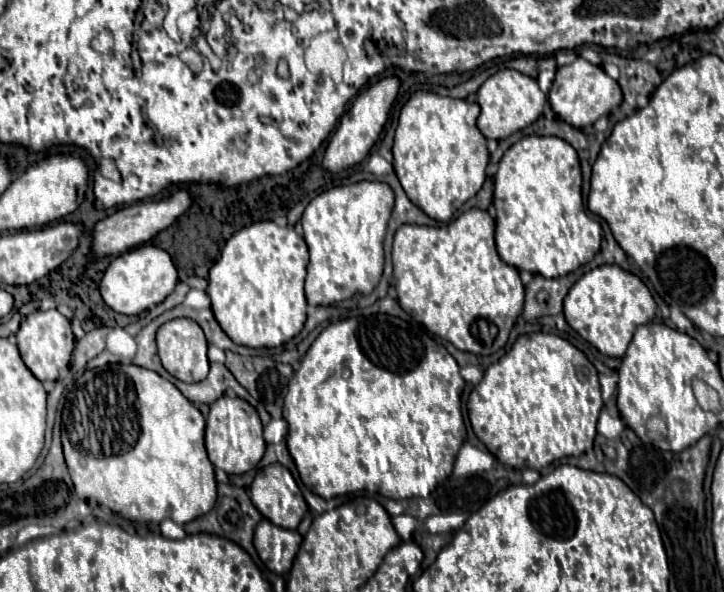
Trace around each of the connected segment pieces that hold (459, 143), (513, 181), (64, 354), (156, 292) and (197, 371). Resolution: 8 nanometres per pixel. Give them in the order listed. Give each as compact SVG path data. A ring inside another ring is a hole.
M431 91L415 93L399 115L393 143L395 173L407 197L435 221L449 221L483 187L489 151L475 125L477 117L477 103L439 97Z
M523 137L505 151L493 179L493 205L497 251L515 269L561 277L589 263L599 251L601 225L583 207L577 151L559 137Z
M57 309L35 311L35 313L27 315L21 321L21 327L17 331L19 353L21 353L23 361L25 361L25 365L29 367L29 371L39 381L55 381L59 377L59 371L63 371L71 361L73 345L75 345L75 337L73 337L73 331L71 331L71 323ZM41 329L47 329L47 331L41 331ZM53 329L55 329L55 335L53 335ZM43 333L45 333L45 337L43 337Z
M145 243L111 261L99 283L99 293L105 305L111 307L113 311L121 315L139 315L149 307L163 303L171 295L175 285L177 285L177 269L169 253L153 243Z
M175 319L175 321L163 323L157 331L157 349L159 349L161 365L167 369L167 373L177 377L179 381L197 383L207 377L207 373L209 373L207 341L205 341L203 329L199 329L199 325L195 325L195 321Z

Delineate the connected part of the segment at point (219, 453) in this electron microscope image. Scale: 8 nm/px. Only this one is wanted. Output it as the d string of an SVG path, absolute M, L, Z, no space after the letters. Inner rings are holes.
M223 395L211 405L209 417L207 417L207 433L205 433L205 445L209 453L209 461L223 469L227 475L243 475L251 471L265 453L265 441L263 441L263 427L261 419L247 401L239 397L227 397Z

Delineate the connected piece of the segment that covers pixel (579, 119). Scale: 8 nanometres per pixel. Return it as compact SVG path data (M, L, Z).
M577 57L571 65L557 69L555 81L553 81L547 97L549 97L551 109L557 113L557 117L577 129L595 123L601 115L609 115L623 101L623 93L621 93L621 87L617 85L617 81L613 81L601 67L591 65L583 57Z

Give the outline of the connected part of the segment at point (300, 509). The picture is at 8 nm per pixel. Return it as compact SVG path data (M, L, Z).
M277 463L263 467L255 475L249 493L257 511L283 529L297 529L307 511L307 503L291 473Z

